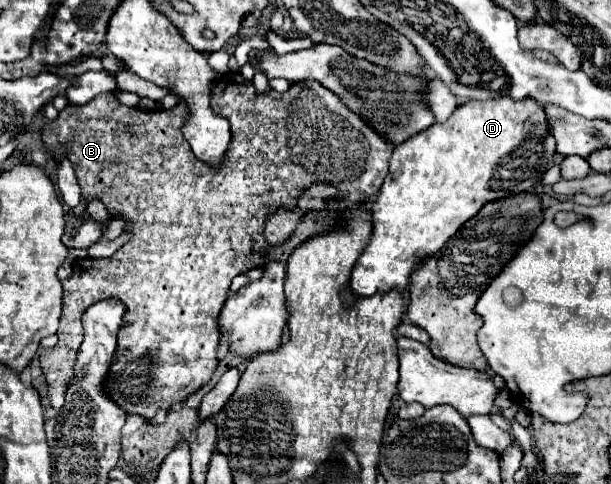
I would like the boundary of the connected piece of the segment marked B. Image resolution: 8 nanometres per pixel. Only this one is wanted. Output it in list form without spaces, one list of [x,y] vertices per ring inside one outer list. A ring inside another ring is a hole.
[[[225,73],[219,77],[215,89],[213,89],[213,95],[211,95],[211,105],[213,105],[213,111],[219,113],[221,117],[227,117],[231,127],[233,127],[233,139],[231,139],[231,145],[229,145],[229,151],[225,155],[225,163],[219,167],[219,169],[211,169],[207,167],[207,163],[201,163],[199,159],[195,159],[195,155],[191,153],[183,133],[181,133],[181,125],[183,121],[187,119],[187,109],[183,105],[175,105],[173,109],[153,109],[153,111],[141,111],[139,107],[125,107],[121,103],[115,101],[115,95],[113,93],[103,93],[103,95],[97,95],[95,99],[91,99],[89,103],[85,105],[67,105],[59,117],[55,121],[49,121],[45,127],[43,127],[43,133],[41,133],[41,139],[45,143],[45,149],[56,157],[66,155],[70,160],[73,169],[75,169],[75,175],[79,179],[79,185],[81,185],[81,195],[91,201],[91,199],[101,199],[103,205],[107,207],[109,215],[111,217],[121,217],[125,223],[131,223],[131,241],[125,243],[123,247],[119,247],[111,257],[107,259],[77,259],[73,261],[73,273],[69,279],[61,281],[63,285],[63,313],[61,313],[61,323],[59,323],[59,331],[57,331],[57,337],[59,337],[59,343],[51,349],[41,349],[39,355],[41,355],[41,369],[47,377],[47,387],[49,387],[49,401],[51,405],[57,409],[63,407],[63,399],[65,399],[65,391],[67,391],[67,385],[71,383],[71,377],[73,377],[73,367],[75,367],[75,353],[83,341],[83,327],[81,327],[81,315],[85,313],[85,309],[93,303],[108,299],[115,298],[119,301],[123,301],[125,305],[125,323],[123,323],[123,329],[119,331],[119,337],[117,337],[117,353],[113,357],[115,363],[111,363],[109,367],[109,375],[107,375],[107,385],[103,385],[103,389],[107,389],[107,395],[113,397],[113,401],[127,413],[135,413],[135,415],[141,415],[145,417],[147,421],[151,421],[155,417],[155,413],[159,409],[171,409],[171,405],[175,403],[181,403],[185,401],[191,393],[199,391],[213,375],[215,367],[217,367],[217,347],[219,347],[219,339],[221,339],[221,333],[219,333],[219,327],[217,327],[217,317],[223,309],[223,303],[227,299],[227,291],[231,287],[231,281],[233,277],[249,271],[249,269],[257,269],[259,265],[265,265],[269,261],[281,261],[283,265],[287,263],[289,255],[295,251],[295,247],[303,241],[303,239],[309,239],[313,235],[317,235],[319,231],[319,225],[315,221],[303,221],[299,225],[299,229],[295,231],[295,235],[285,241],[283,245],[279,247],[271,247],[267,243],[267,239],[263,237],[263,229],[265,229],[265,219],[267,215],[273,215],[275,211],[279,209],[295,209],[297,205],[297,199],[301,197],[301,193],[317,183],[317,181],[325,181],[333,187],[337,187],[343,195],[345,195],[345,203],[347,207],[361,207],[365,203],[371,203],[375,201],[381,185],[383,185],[383,179],[387,177],[389,173],[389,159],[391,159],[391,153],[393,153],[393,145],[389,141],[383,141],[383,137],[379,137],[379,133],[375,133],[357,113],[353,113],[351,109],[347,109],[347,105],[329,89],[325,89],[321,83],[317,81],[301,81],[301,83],[295,83],[289,91],[285,93],[277,93],[277,91],[269,91],[267,95],[259,95],[253,87],[251,81],[245,81],[241,77],[241,73]]]

